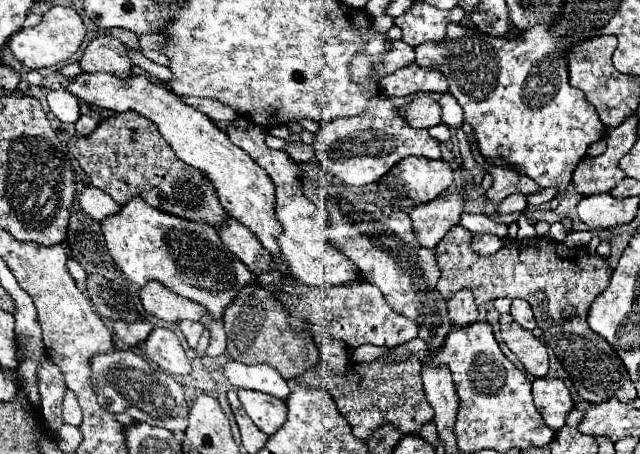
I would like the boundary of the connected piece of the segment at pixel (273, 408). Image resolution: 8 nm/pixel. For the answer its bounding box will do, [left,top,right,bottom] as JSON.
[238,391,288,435]

